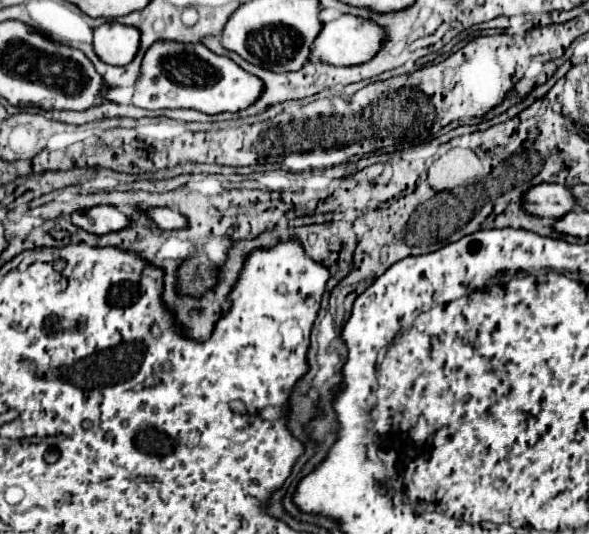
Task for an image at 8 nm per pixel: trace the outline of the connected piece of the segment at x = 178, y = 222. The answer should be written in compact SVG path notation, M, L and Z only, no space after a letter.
M167 207L163 209L151 209L149 217L161 225L161 229L185 229L185 225L189 225L189 221L185 221L185 217L177 211L171 211Z

